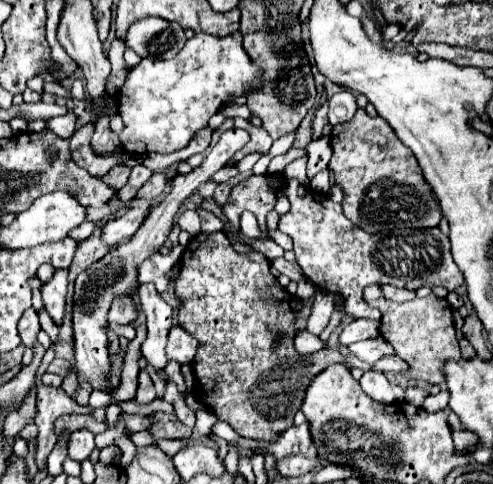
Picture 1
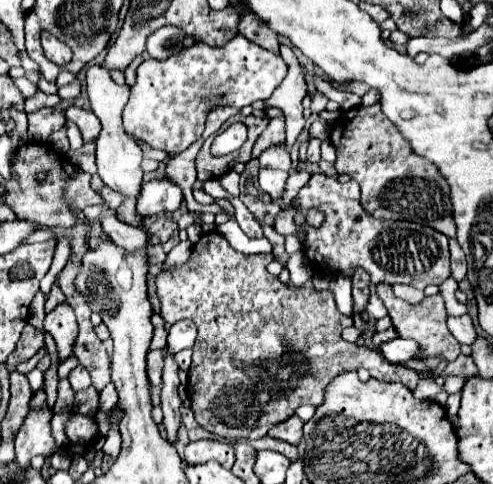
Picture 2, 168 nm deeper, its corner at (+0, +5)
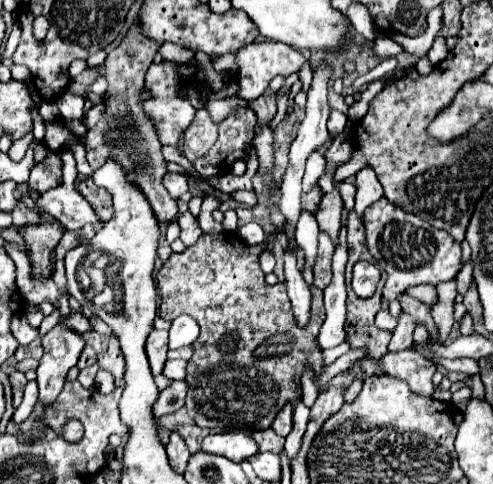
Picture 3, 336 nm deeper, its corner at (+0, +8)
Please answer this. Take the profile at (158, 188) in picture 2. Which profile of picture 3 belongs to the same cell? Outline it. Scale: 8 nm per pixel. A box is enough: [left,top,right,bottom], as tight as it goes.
[162,174,188,200]

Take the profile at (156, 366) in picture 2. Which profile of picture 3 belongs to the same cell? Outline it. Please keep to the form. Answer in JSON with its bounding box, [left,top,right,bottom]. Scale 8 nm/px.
[146,330,168,376]

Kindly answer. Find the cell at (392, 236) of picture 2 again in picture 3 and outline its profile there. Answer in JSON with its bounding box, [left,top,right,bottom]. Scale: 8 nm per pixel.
[364,198,460,302]

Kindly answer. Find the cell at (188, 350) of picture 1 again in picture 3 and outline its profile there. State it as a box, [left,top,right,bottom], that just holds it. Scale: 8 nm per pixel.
[170,314,200,350]

